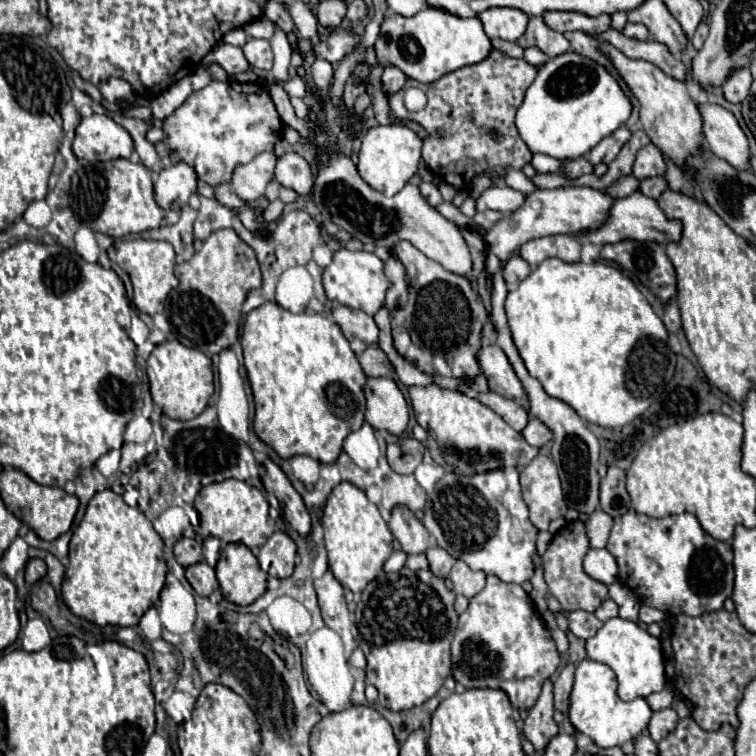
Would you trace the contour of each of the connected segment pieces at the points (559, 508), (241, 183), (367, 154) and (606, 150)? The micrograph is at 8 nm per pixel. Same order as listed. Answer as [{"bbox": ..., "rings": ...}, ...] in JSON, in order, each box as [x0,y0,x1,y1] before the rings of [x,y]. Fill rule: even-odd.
[{"bbox":[521,454,567,530],"rings":[[[537,454],[521,468],[521,490],[529,508],[529,520],[537,530],[547,530],[551,520],[565,516],[567,506],[563,500],[561,480],[557,466],[549,456]]]},{"bbox":[231,152,277,202],"rings":[[[261,152],[249,164],[237,166],[231,180],[235,194],[245,202],[261,198],[267,184],[274,178],[276,162],[277,157],[273,152]]]},{"bbox":[357,126,421,196],"rings":[[[375,126],[369,128],[363,136],[357,170],[359,176],[375,190],[383,192],[385,196],[397,194],[417,172],[421,160],[421,138],[407,126]]]},{"bbox":[587,126,631,166],"rings":[[[627,126],[617,128],[611,136],[607,136],[605,140],[601,140],[601,142],[589,152],[589,158],[587,158],[587,160],[589,160],[593,166],[597,166],[599,162],[611,164],[611,162],[617,158],[617,154],[619,154],[619,150],[623,148],[623,144],[629,140],[629,136],[631,136],[631,132],[629,132]]]}]

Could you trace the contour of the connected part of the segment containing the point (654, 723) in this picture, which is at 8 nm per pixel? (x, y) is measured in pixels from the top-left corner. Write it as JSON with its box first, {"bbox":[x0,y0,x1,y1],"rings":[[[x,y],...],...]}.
{"bbox":[649,708,679,742],"rings":[[[665,708],[659,712],[653,712],[651,720],[649,720],[649,734],[655,742],[661,742],[665,736],[669,736],[669,732],[673,732],[673,728],[677,726],[679,716],[673,708]]]}

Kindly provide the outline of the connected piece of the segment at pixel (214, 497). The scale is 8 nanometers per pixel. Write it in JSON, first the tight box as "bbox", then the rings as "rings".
{"bbox":[195,480,275,548],"rings":[[[223,480],[199,490],[195,498],[195,510],[199,512],[200,525],[195,531],[203,538],[213,536],[223,542],[241,542],[247,548],[265,544],[275,532],[275,522],[269,516],[269,504],[261,490],[241,480]]]}

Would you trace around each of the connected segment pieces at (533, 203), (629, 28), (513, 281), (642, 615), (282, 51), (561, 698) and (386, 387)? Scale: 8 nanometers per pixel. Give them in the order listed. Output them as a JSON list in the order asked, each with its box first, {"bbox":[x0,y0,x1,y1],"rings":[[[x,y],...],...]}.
[{"bbox":[485,186,615,266],"rings":[[[563,186],[555,190],[537,188],[525,196],[525,202],[521,208],[517,208],[517,212],[507,214],[505,218],[493,224],[493,228],[485,234],[487,250],[493,252],[503,266],[513,256],[513,252],[519,250],[521,244],[529,240],[551,234],[577,234],[581,230],[599,228],[605,222],[607,210],[611,208],[613,202],[615,200],[605,192],[585,186]]]},{"bbox":[623,24,651,40],"rings":[[[627,24],[625,26],[625,30],[623,30],[623,34],[627,36],[627,38],[635,38],[635,40],[651,40],[651,34],[649,34],[649,30],[643,26],[643,24]]]},{"bbox":[503,256,531,290],"rings":[[[513,256],[513,258],[505,264],[505,268],[503,268],[503,278],[505,278],[505,282],[507,282],[507,290],[517,288],[517,284],[519,284],[525,276],[529,276],[529,272],[531,272],[529,264],[527,264],[521,256]]]},{"bbox":[639,604,665,624],"rings":[[[642,604],[639,610],[639,619],[645,624],[653,624],[653,622],[663,622],[665,620],[665,614],[653,606],[647,606],[647,604]]]},{"bbox":[269,26,291,80],"rings":[[[275,26],[275,34],[271,36],[269,44],[275,54],[275,64],[273,64],[271,74],[279,80],[289,80],[287,70],[289,70],[289,60],[291,60],[291,44],[287,40],[287,34],[279,26]]]},{"bbox":[555,664,575,716],"rings":[[[567,664],[555,678],[555,708],[567,716],[569,710],[569,694],[573,690],[573,674],[575,674],[575,664]]]},{"bbox":[365,378,409,436],"rings":[[[367,378],[365,398],[365,422],[375,430],[387,430],[389,434],[401,436],[409,424],[409,406],[395,380]]]}]

